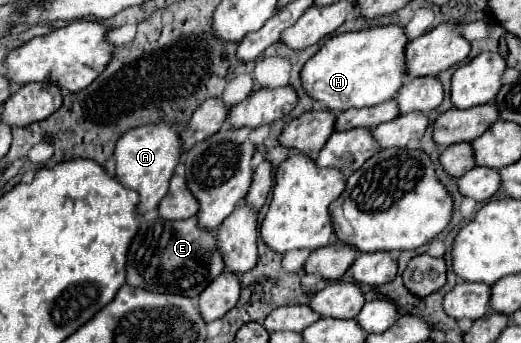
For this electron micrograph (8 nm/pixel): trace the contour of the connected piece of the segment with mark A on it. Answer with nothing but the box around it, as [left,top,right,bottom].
[114,125,180,215]

